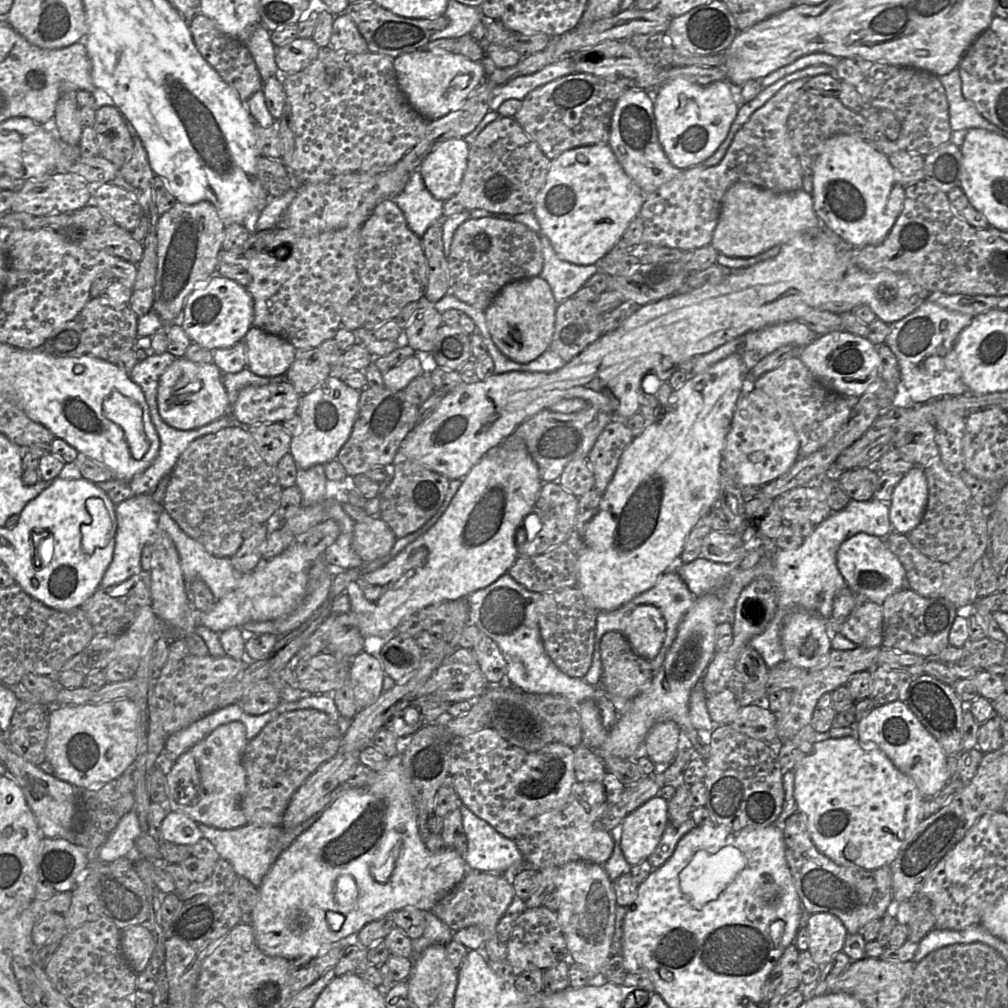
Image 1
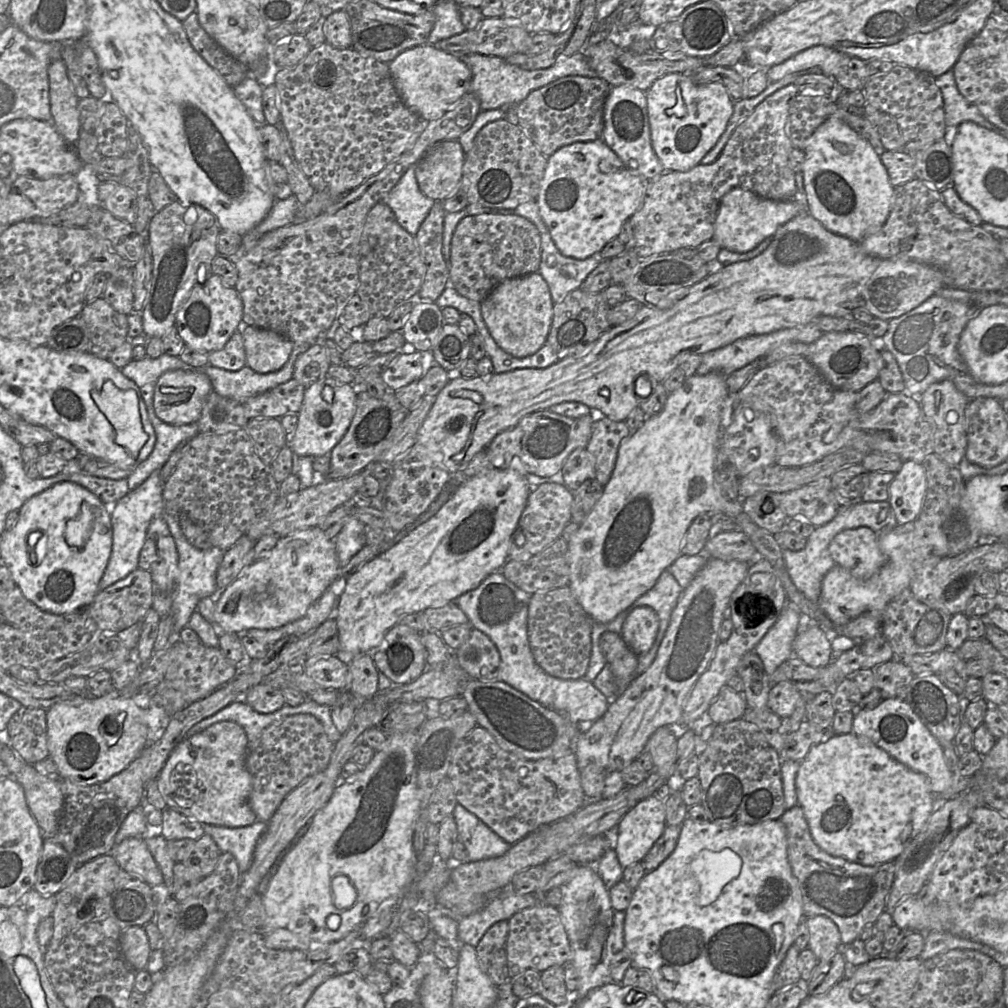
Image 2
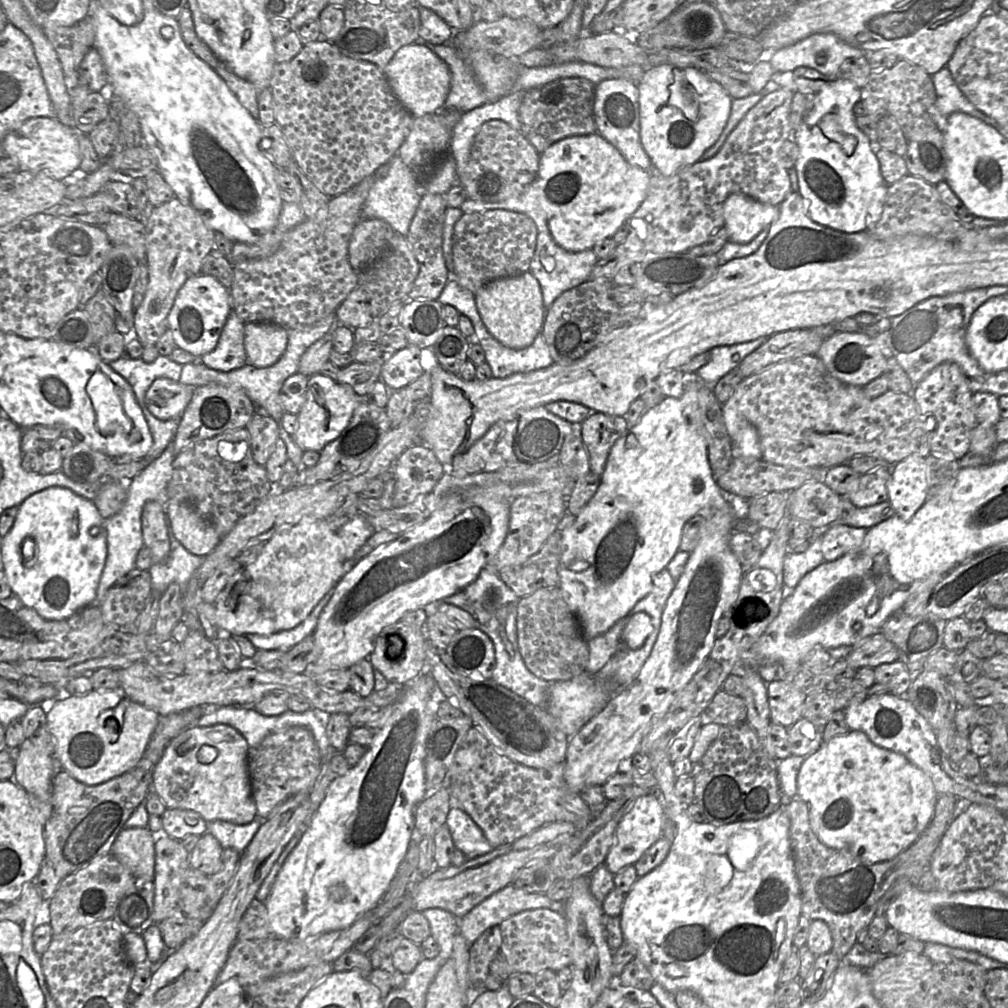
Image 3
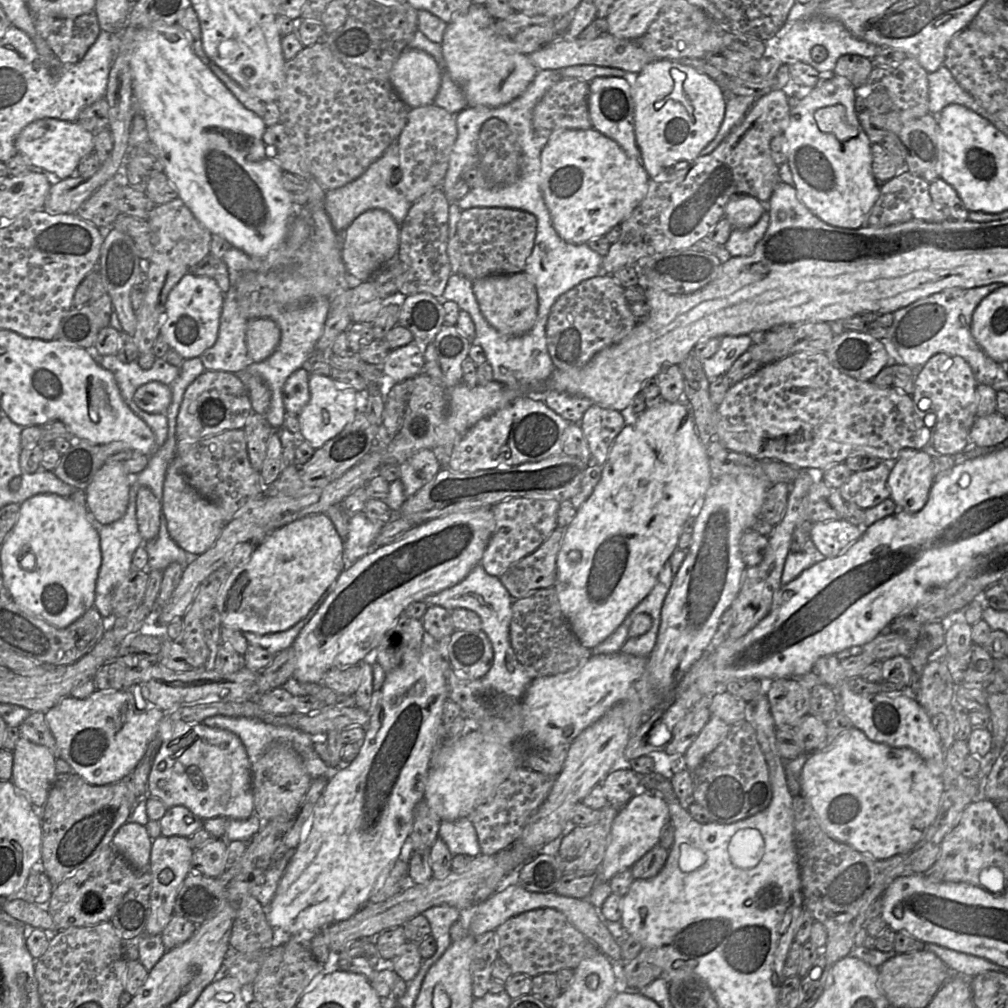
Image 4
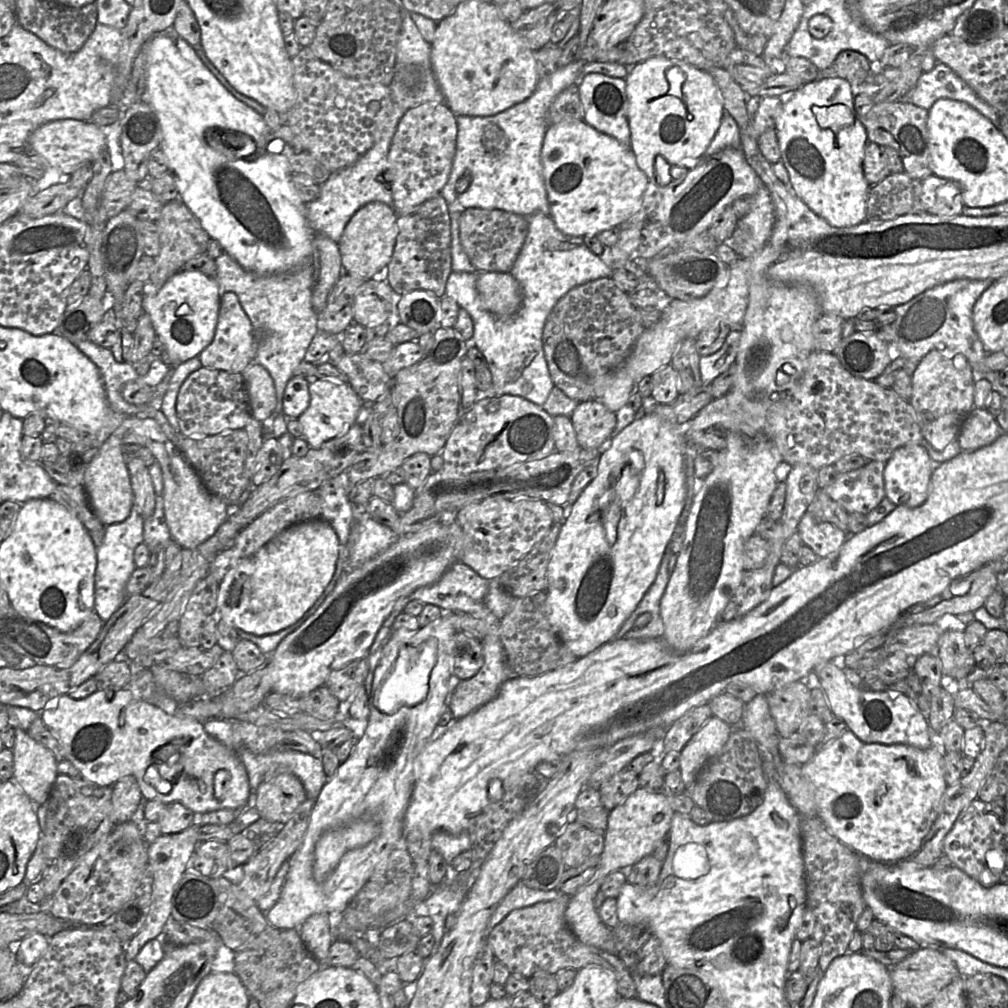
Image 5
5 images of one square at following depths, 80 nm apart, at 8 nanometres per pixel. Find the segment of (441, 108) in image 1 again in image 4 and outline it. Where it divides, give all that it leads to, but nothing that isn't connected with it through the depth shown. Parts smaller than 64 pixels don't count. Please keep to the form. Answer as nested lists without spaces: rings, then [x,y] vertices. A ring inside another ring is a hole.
[[[405,49],[394,63],[389,80],[409,107],[434,103],[441,83],[441,71],[434,58],[419,49]]]

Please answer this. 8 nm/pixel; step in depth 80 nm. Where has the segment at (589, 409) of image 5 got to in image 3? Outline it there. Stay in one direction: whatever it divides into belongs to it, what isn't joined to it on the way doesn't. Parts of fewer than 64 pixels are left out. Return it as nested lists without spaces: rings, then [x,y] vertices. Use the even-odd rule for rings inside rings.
[[[590,413],[580,425],[580,434],[589,454],[590,471],[603,474],[610,450],[627,431],[627,422],[622,416]]]

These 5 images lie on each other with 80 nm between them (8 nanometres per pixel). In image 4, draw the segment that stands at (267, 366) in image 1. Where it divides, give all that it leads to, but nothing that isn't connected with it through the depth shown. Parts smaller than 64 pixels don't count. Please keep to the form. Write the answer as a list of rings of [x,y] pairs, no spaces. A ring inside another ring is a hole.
[[[256,318],[247,323],[246,345],[252,362],[261,362],[276,350],[281,337],[279,326],[272,319]]]

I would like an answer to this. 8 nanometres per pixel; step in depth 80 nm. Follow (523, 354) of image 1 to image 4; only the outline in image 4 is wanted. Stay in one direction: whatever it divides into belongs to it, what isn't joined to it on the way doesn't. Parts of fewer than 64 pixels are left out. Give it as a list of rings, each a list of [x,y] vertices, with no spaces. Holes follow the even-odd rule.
[[[525,272],[490,275],[472,283],[480,311],[486,321],[505,336],[522,336],[534,326],[538,313],[538,295],[532,278]]]

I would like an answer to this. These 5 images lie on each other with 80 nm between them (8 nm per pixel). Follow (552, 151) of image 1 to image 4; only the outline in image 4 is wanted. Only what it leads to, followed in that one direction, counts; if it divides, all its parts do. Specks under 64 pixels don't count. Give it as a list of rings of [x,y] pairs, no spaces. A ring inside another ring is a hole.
[[[576,78],[553,85],[533,111],[533,127],[544,139],[558,130],[592,128],[588,109],[589,83]]]

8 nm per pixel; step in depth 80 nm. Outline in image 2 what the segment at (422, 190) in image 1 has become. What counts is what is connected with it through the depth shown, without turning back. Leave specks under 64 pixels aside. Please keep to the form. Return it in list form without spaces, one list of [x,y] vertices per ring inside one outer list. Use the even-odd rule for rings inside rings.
[[[415,167],[408,169],[399,182],[382,200],[388,205],[398,223],[409,234],[415,236],[435,201],[420,190]]]

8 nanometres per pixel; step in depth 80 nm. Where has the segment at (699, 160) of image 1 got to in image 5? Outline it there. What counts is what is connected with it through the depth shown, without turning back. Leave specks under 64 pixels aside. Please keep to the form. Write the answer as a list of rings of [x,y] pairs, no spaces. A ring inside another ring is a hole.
[[[652,57],[647,59],[643,62],[637,63],[632,67],[629,67],[628,75],[625,79],[626,81],[626,94],[627,94],[627,101],[628,101],[628,110],[627,110],[627,119],[630,129],[630,148],[635,156],[636,162],[638,167],[644,172],[648,181],[650,182],[657,182],[659,185],[668,185],[672,182],[672,177],[670,177],[669,173],[663,173],[662,175],[658,175],[655,171],[655,160],[658,156],[664,158],[671,166],[681,166],[688,170],[694,168],[701,157],[703,157],[705,150],[711,143],[712,139],[714,138],[722,117],[724,115],[724,107],[722,98],[719,94],[718,88],[712,79],[712,77],[703,70],[696,68],[695,66],[688,64],[683,61],[679,61],[676,59],[667,59],[664,57]]]

